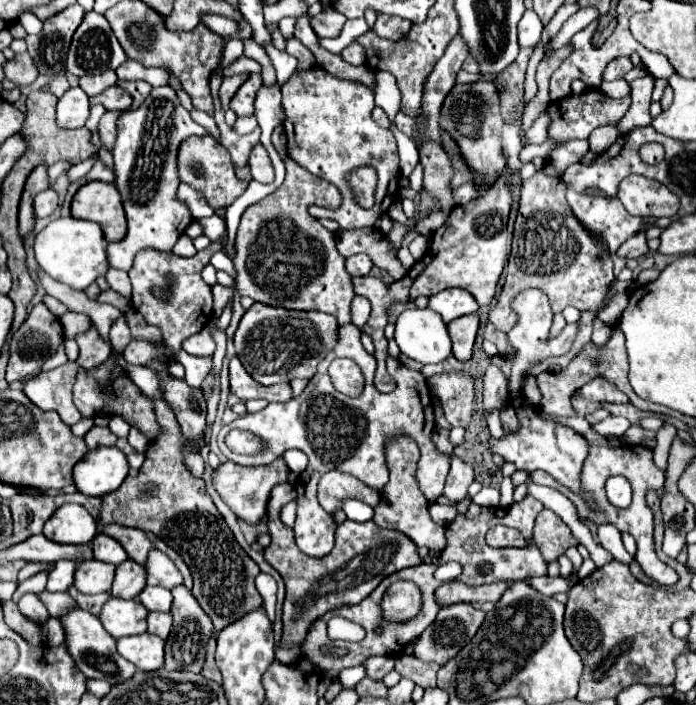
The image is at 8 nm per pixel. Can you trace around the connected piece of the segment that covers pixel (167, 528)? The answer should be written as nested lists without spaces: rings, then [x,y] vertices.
[[[151,399],[151,403],[155,407],[155,417],[161,431],[149,443],[139,475],[127,477],[117,491],[107,493],[101,499],[97,523],[117,523],[123,527],[151,531],[171,549],[175,549],[191,569],[195,581],[191,589],[193,597],[213,621],[215,631],[221,631],[223,627],[241,619],[245,613],[263,605],[263,599],[255,589],[259,567],[237,543],[235,535],[213,505],[211,497],[205,493],[205,481],[193,477],[189,469],[185,469],[183,451],[189,449],[199,453],[201,447],[207,443],[207,433],[203,433],[203,437],[199,437],[197,441],[189,441],[181,433],[171,407],[163,399]]]

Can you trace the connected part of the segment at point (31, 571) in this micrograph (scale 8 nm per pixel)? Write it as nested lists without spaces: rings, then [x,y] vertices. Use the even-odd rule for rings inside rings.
[[[27,563],[27,565],[19,571],[19,581],[25,581],[25,579],[29,579],[29,577],[41,573],[41,571],[49,571],[49,569],[53,569],[53,567],[55,567],[55,565],[49,565],[49,563],[45,563],[45,565],[41,565],[41,563]]]

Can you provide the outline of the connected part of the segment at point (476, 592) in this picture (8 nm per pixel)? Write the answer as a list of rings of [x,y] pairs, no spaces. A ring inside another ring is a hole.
[[[458,579],[447,581],[435,589],[437,605],[449,607],[453,603],[473,603],[473,601],[493,601],[501,599],[501,593],[507,589],[507,583],[468,586]]]

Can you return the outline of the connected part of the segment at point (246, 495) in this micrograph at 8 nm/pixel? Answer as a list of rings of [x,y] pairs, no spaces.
[[[277,459],[271,465],[263,465],[263,467],[243,467],[227,461],[213,473],[213,483],[219,495],[225,499],[225,505],[231,507],[237,519],[249,525],[257,525],[261,519],[267,517],[267,503],[271,489],[279,483],[287,483],[287,477],[289,477],[289,467],[285,465],[283,459]]]

